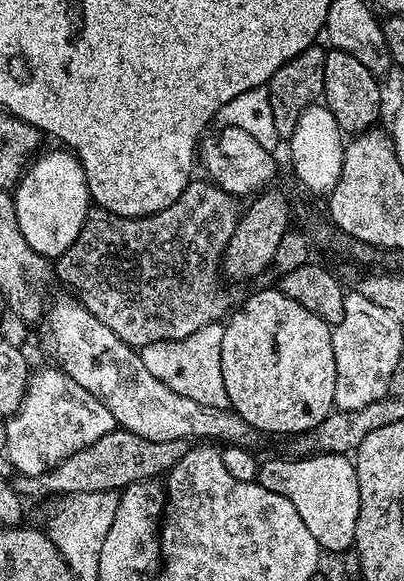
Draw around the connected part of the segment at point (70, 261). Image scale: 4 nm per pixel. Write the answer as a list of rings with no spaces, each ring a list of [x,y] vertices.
[[[190,181],[167,209],[139,219],[125,219],[94,206],[83,221],[83,229],[79,229],[79,237],[55,260],[55,275],[57,271],[58,277],[73,290],[72,298],[99,317],[128,347],[140,349],[159,341],[191,337],[191,333],[224,320],[234,306],[221,275],[225,250],[239,218],[238,200],[212,181],[197,182]]]

